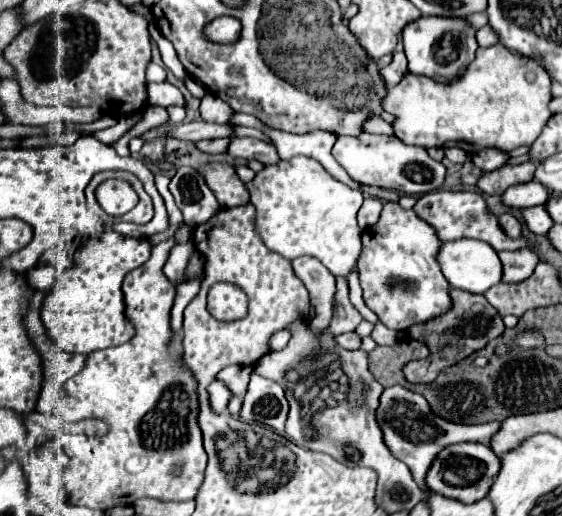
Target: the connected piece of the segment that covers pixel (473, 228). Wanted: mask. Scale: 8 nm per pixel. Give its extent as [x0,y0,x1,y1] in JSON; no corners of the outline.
[414,190,534,250]

